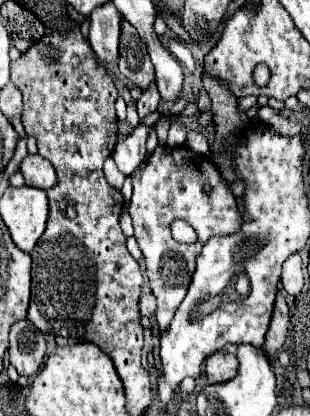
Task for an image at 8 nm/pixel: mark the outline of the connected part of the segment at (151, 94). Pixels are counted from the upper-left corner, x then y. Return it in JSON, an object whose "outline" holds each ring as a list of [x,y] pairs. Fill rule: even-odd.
{"outline":[[[152,81],[152,87],[146,89],[146,91],[142,93],[142,97],[136,101],[136,107],[138,107],[138,115],[140,115],[140,119],[142,119],[146,113],[156,111],[158,103],[160,103],[160,93],[158,93],[158,87],[156,87],[156,81]]]}

